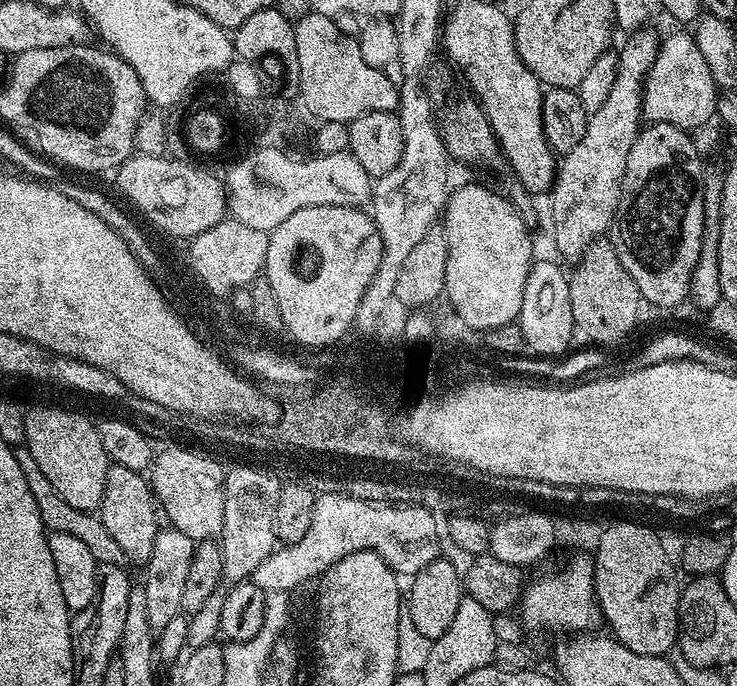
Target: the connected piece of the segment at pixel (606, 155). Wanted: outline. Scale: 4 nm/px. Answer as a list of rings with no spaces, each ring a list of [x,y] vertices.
[[[645,26],[629,35],[624,49],[619,49],[618,74],[614,78],[614,87],[606,102],[591,112],[586,126],[586,134],[582,134],[582,142],[574,146],[574,150],[563,153],[559,157],[556,179],[552,181],[550,209],[553,214],[554,235],[557,238],[557,250],[566,261],[575,262],[588,249],[590,242],[601,239],[611,229],[620,201],[620,183],[626,174],[626,158],[630,158],[630,146],[634,146],[634,138],[642,127],[642,98],[644,97],[644,80],[648,77],[650,66],[654,66],[654,58],[660,49],[661,37]]]

